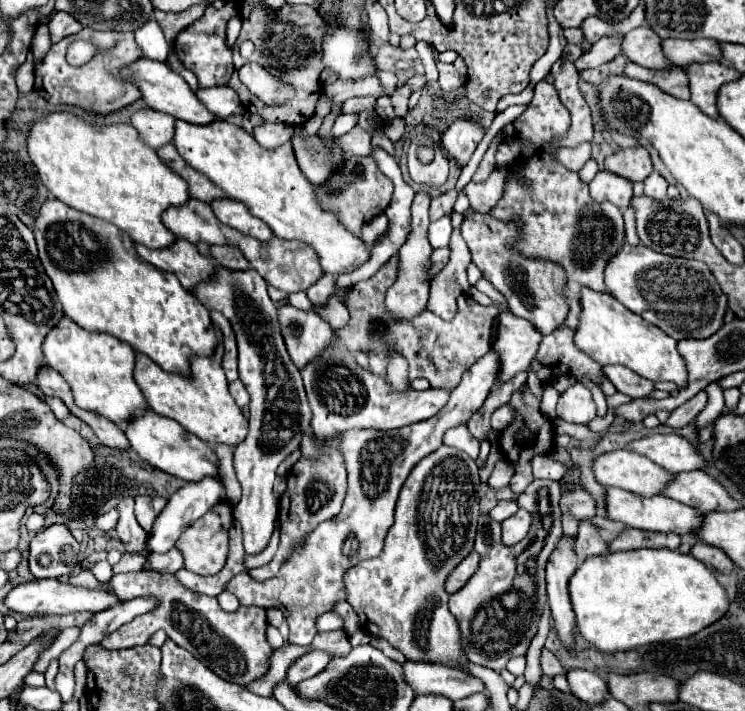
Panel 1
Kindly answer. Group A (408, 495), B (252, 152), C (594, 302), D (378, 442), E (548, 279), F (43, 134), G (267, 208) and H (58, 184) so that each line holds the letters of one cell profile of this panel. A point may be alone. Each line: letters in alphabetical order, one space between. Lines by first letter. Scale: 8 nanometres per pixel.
A
B G
C
D
E
F H

